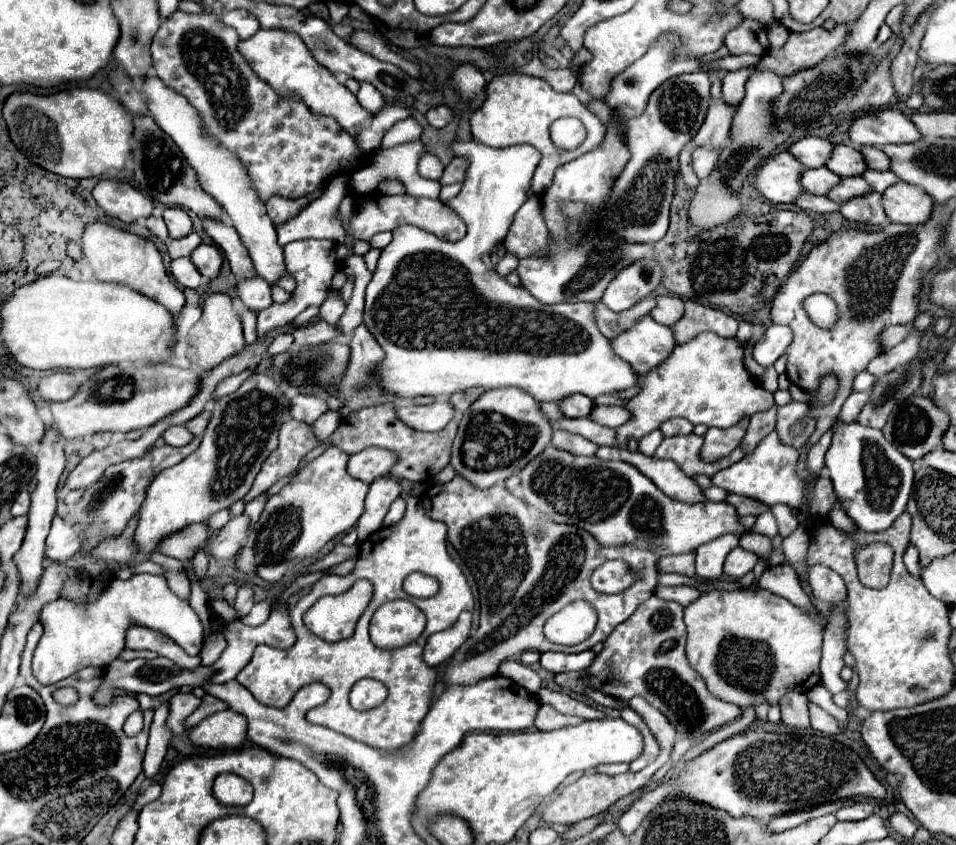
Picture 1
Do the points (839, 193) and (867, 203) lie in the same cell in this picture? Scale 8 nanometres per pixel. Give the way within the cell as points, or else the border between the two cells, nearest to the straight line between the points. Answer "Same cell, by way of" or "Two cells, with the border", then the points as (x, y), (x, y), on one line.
Two cells, with the border (840, 205), (850, 200), (850, 198), (862, 196), (862, 194), (871, 191)

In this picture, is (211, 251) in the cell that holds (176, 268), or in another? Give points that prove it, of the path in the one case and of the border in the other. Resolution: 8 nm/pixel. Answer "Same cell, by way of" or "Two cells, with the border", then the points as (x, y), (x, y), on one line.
Two cells, with the border (190, 257), (190, 260), (192, 260), (194, 266), (196, 266), (196, 268), (198, 269), (198, 272), (200, 272), (200, 274), (203, 276), (203, 280)

